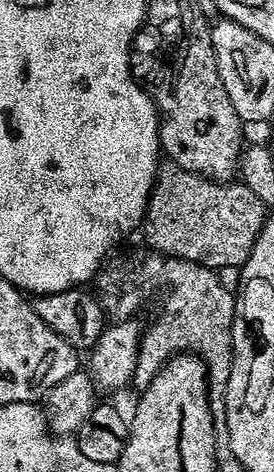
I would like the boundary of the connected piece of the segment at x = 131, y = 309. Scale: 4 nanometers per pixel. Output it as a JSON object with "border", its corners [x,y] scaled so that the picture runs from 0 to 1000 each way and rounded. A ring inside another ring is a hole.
{"border":[[[544,528],[515,530],[474,532],[464,540],[405,538],[387,555],[361,566],[350,585],[350,602],[358,600],[354,631],[369,640],[376,659],[416,680],[500,669],[507,665],[500,659],[529,646],[533,631],[558,617],[577,617],[588,608],[620,608],[620,619],[609,621],[606,636],[591,642],[591,661],[566,672],[551,693],[536,691],[522,699],[485,809],[504,811],[504,816],[540,814],[555,807],[555,799],[569,799],[569,790],[595,778],[609,761],[628,761],[668,748],[704,748],[726,761],[741,761],[759,780],[759,835],[770,871],[785,875],[821,873],[825,818],[847,773],[847,706],[839,699],[854,686],[858,619],[818,612],[818,604],[770,568],[734,566],[726,557],[675,557],[668,549],[624,549]]]}

